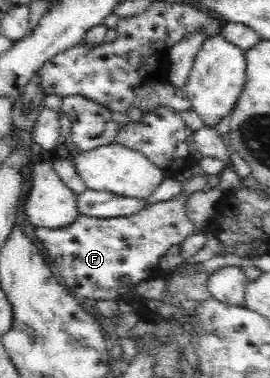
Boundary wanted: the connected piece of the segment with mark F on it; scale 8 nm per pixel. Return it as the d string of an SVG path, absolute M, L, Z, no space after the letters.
M183 192L169 200L156 202L142 209L140 213L134 213L129 217L114 217L112 219L97 219L80 215L74 223L66 228L48 229L37 227L35 237L38 237L40 245L48 251L48 257L54 261L58 273L64 278L65 287L77 297L85 299L116 299L140 300L138 296L131 296L130 285L136 285L140 281L157 278L161 275L158 261L160 257L172 247L195 232L196 225L188 219L186 202L190 194Z

